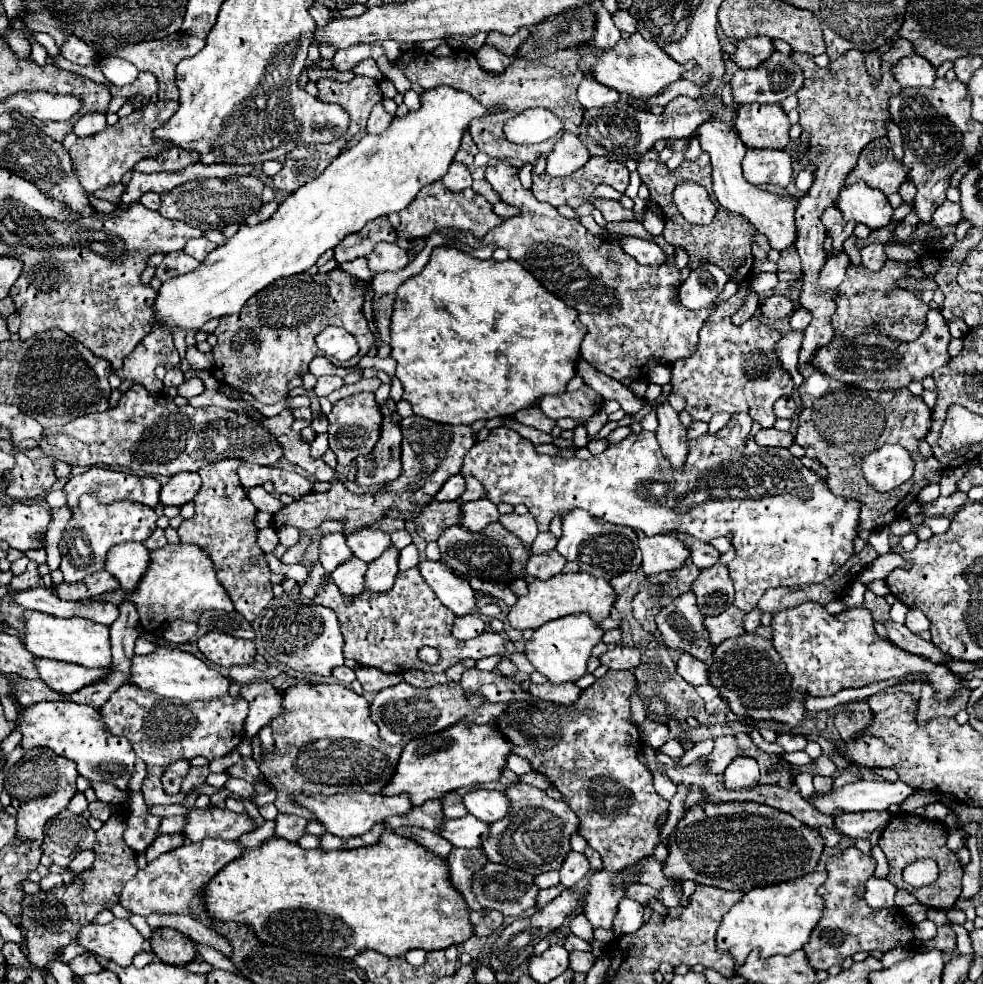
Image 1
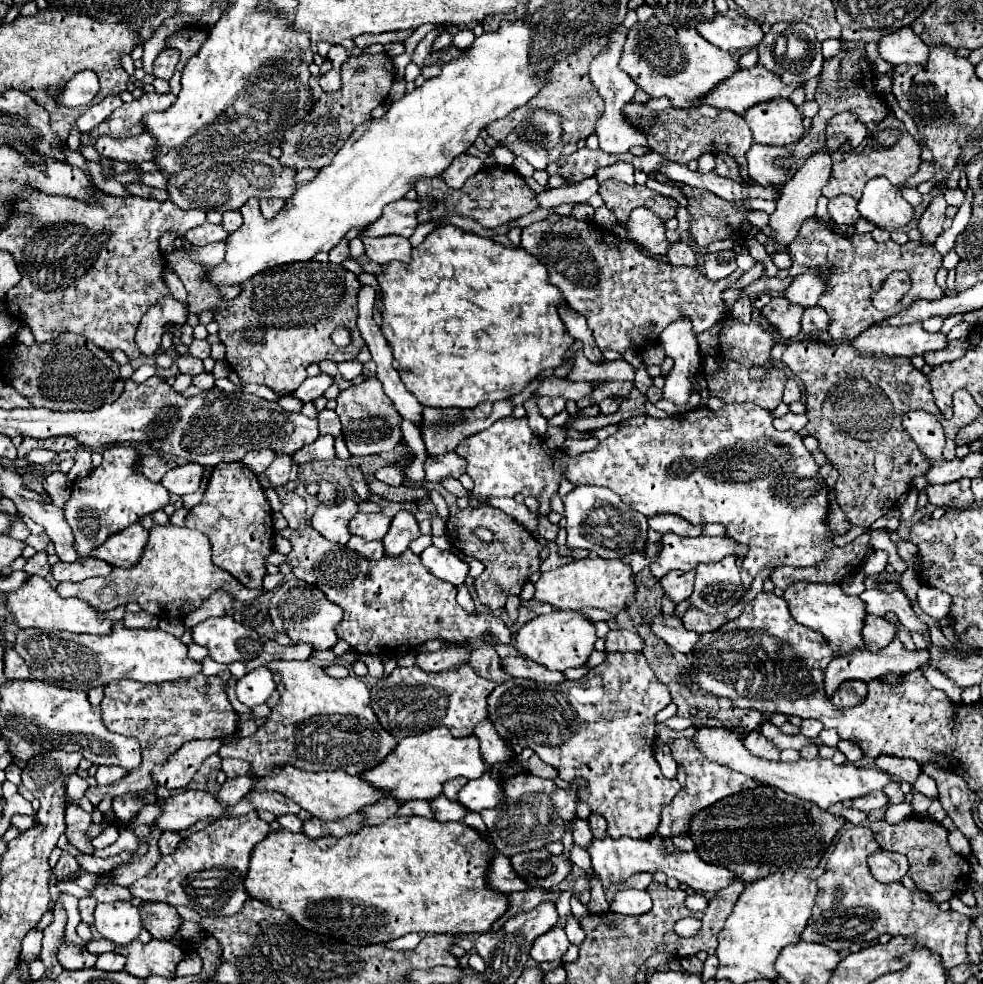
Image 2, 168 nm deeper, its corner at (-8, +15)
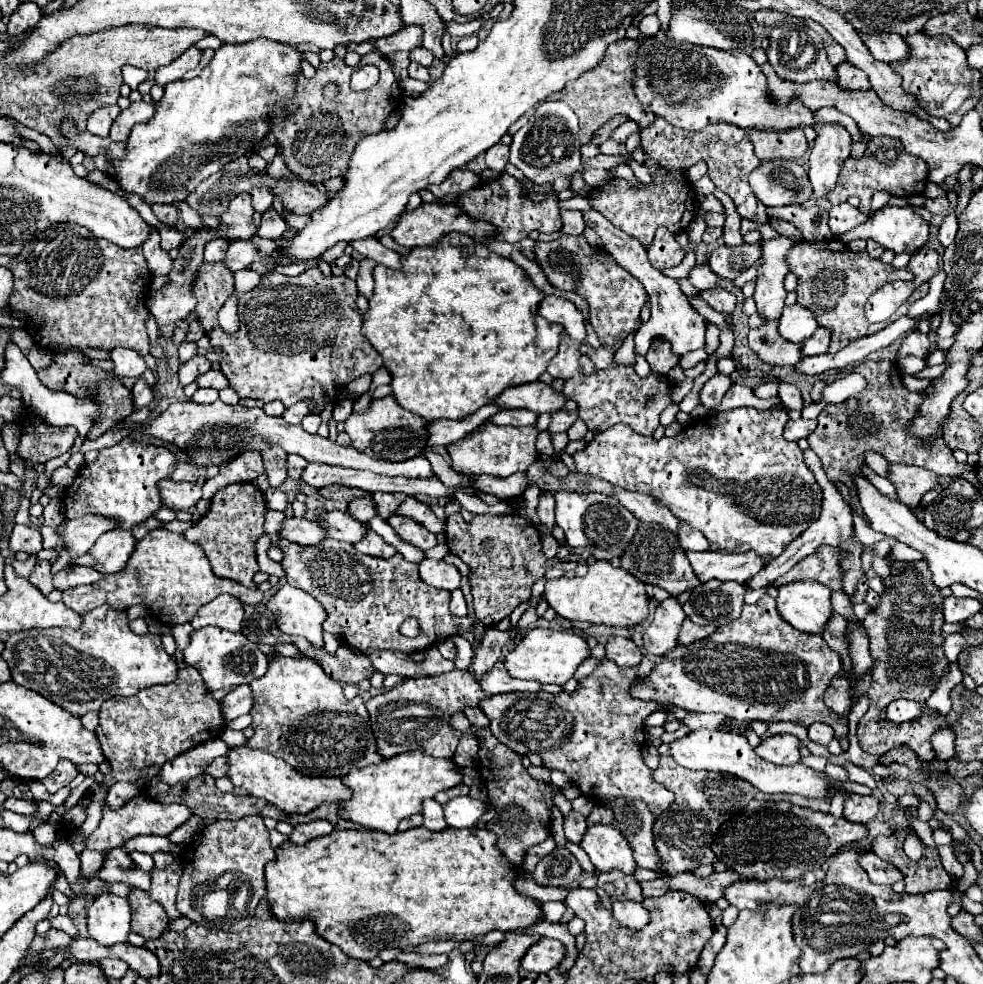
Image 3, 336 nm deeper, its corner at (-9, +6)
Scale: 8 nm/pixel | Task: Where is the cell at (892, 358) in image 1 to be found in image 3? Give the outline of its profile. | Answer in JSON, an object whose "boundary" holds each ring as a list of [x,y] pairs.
{"boundary":[[[913,330],[911,334],[907,334],[897,350],[897,360],[903,360],[907,356],[917,356],[921,360],[925,360],[929,356],[929,338],[925,334],[921,334],[919,330]]]}

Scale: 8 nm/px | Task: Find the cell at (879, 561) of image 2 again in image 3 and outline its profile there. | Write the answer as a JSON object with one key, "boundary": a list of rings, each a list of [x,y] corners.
{"boundary":[[[897,542],[897,544],[891,546],[889,558],[891,558],[891,560],[899,560],[899,562],[911,562],[911,560],[921,560],[923,554],[919,554],[917,550],[913,550],[913,548],[903,546],[901,542]]]}

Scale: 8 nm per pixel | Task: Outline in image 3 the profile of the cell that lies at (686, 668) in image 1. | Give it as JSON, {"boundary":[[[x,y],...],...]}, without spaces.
{"boundary":[[[671,596],[663,600],[655,610],[653,622],[643,632],[645,650],[649,654],[663,656],[667,654],[667,650],[673,650],[675,646],[679,646],[677,636],[679,636],[683,620],[685,620],[685,612],[681,604]]]}

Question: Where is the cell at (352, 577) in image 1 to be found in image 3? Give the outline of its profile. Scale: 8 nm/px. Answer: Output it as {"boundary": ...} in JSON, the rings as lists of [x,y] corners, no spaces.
{"boundary":[[[369,530],[367,536],[365,536],[359,544],[355,544],[355,548],[357,548],[359,552],[367,554],[367,556],[377,556],[377,558],[391,558],[391,556],[397,552],[395,546],[387,544],[387,542],[385,542],[381,536],[377,536],[373,530]]]}

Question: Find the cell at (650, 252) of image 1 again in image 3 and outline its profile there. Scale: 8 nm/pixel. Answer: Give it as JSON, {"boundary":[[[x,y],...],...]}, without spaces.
{"boundary":[[[695,264],[687,278],[697,290],[707,290],[719,284],[719,276],[715,276],[715,272],[707,264]]]}

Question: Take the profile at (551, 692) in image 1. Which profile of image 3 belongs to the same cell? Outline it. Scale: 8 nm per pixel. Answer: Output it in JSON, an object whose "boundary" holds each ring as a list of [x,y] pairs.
{"boundary":[[[497,662],[493,666],[493,670],[481,678],[479,684],[487,696],[505,694],[505,692],[539,692],[541,690],[541,684],[535,680],[511,678],[507,674],[507,668],[503,666],[503,662]]]}

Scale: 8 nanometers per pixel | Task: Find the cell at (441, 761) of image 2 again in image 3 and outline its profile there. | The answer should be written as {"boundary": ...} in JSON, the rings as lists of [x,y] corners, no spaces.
{"boundary":[[[423,750],[397,754],[395,758],[383,760],[371,768],[351,770],[351,774],[343,776],[343,784],[353,790],[353,798],[349,802],[343,802],[341,816],[369,830],[381,830],[381,832],[393,834],[397,832],[397,824],[403,818],[423,812],[421,808],[425,798],[433,798],[441,790],[459,786],[461,780],[463,780],[463,774],[453,760],[435,758],[435,756],[423,754]]]}

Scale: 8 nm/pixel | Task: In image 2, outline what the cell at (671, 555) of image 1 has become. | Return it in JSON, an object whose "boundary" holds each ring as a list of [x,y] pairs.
{"boundary":[[[674,533],[662,535],[662,551],[658,559],[650,565],[650,573],[654,579],[662,579],[668,571],[692,571],[700,563],[722,561],[726,555],[736,559],[746,557],[748,547],[736,543],[728,537],[678,537]]]}

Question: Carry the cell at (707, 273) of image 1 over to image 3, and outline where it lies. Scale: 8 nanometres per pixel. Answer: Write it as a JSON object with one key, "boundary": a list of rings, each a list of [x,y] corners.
{"boundary":[[[761,242],[741,244],[741,246],[725,246],[719,244],[709,256],[711,270],[723,280],[735,280],[743,270],[755,264],[761,256]]]}

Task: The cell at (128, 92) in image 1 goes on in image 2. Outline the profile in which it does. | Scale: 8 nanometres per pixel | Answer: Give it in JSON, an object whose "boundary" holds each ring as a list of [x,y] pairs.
{"boundary":[[[164,49],[164,51],[156,57],[156,61],[154,61],[154,77],[168,81],[168,79],[172,77],[172,73],[174,73],[178,61],[180,61],[178,49]]]}

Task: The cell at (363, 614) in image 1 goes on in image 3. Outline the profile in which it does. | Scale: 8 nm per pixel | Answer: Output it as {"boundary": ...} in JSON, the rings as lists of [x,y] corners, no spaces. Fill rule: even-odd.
{"boundary":[[[281,538],[277,546],[285,552],[281,566],[287,572],[287,582],[295,588],[309,592],[313,598],[317,598],[323,604],[323,608],[327,610],[327,620],[323,624],[323,630],[335,634],[343,644],[349,644],[351,648],[397,648],[403,654],[413,654],[413,652],[423,652],[435,642],[441,642],[445,638],[475,630],[475,622],[469,616],[459,618],[449,612],[451,592],[427,586],[419,578],[419,564],[407,562],[401,554],[395,554],[389,560],[373,558],[373,556],[357,552],[347,542],[339,542],[331,538],[327,538],[327,542],[319,546],[299,546],[295,542],[287,542],[285,538]],[[407,618],[419,620],[417,638],[407,638],[399,632],[401,624]]]}

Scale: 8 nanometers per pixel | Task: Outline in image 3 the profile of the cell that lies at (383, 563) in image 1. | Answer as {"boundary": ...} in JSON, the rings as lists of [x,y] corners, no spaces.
{"boundary":[[[391,516],[387,522],[393,526],[397,536],[401,540],[405,540],[407,544],[411,544],[411,546],[417,546],[421,550],[429,550],[429,548],[433,548],[437,544],[435,534],[427,532],[423,526],[419,526],[413,520],[407,520],[405,516]]]}

